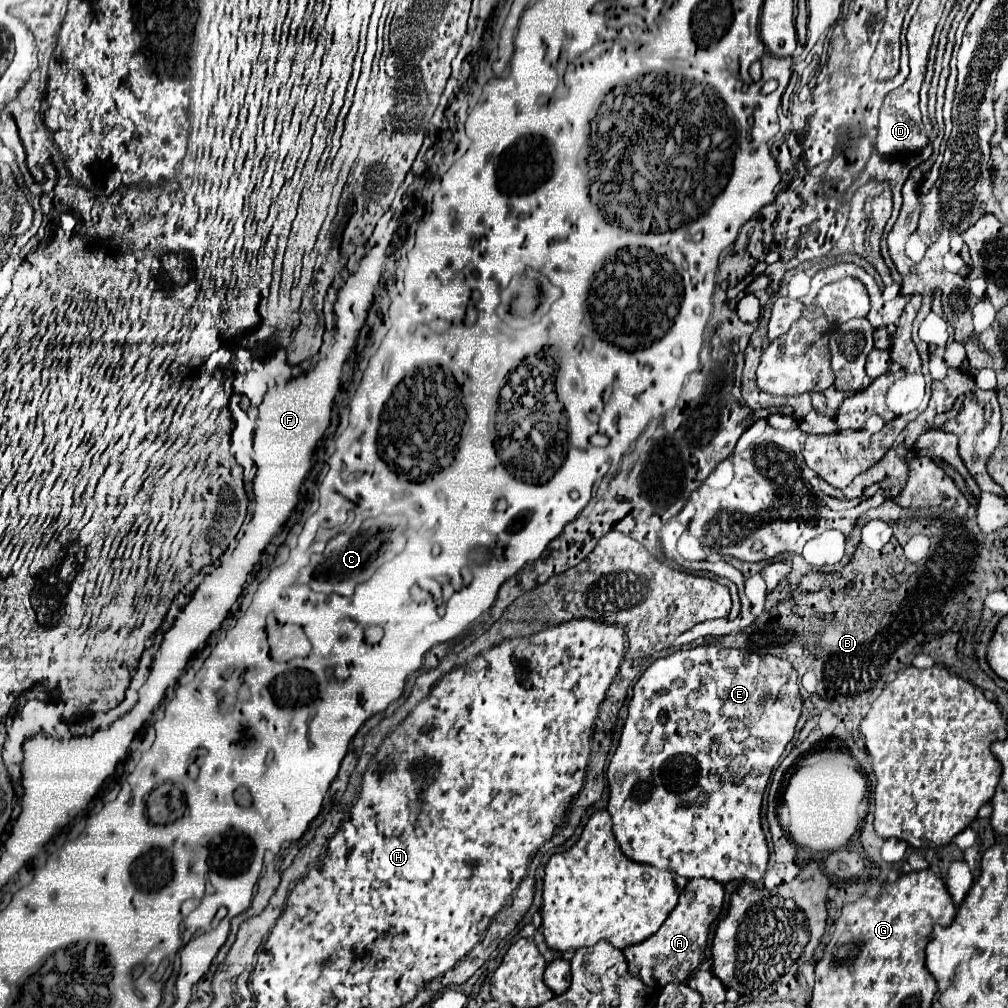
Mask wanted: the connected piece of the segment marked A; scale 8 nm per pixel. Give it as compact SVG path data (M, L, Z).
M710 879L688 881L686 889L680 893L678 905L670 917L662 923L662 929L638 945L624 949L630 973L634 973L644 985L652 989L662 989L668 983L686 983L694 969L704 961L704 951L708 945L710 925L718 919L724 905L724 885Z

